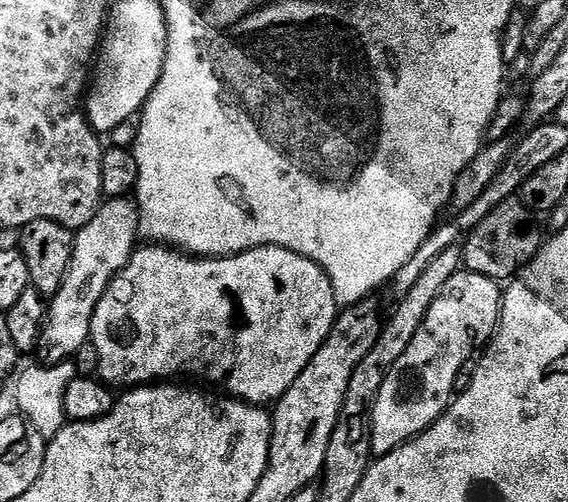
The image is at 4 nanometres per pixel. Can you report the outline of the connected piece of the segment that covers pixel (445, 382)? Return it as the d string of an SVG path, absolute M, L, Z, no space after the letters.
M460 271L451 278L451 282L447 282L447 286L443 286L443 290L439 294L439 298L435 298L435 302L431 306L431 310L427 310L427 318L423 322L423 326L419 330L419 334L415 334L415 338L411 338L411 342L407 346L407 350L403 350L402 356L395 362L395 366L391 366L391 370L385 372L383 378L383 386L379 389L379 398L375 398L371 419L373 421L373 433L371 434L371 446L373 447L374 457L385 456L391 450L395 450L399 446L403 446L408 440L414 440L421 432L426 432L430 426L445 412L451 401L454 399L455 391L453 387L457 384L457 379L461 376L461 367L474 359L473 351L484 349L489 341L493 339L494 332L497 331L497 322L501 319L501 297L503 288L498 281L487 278L483 274L475 274L474 272Z

